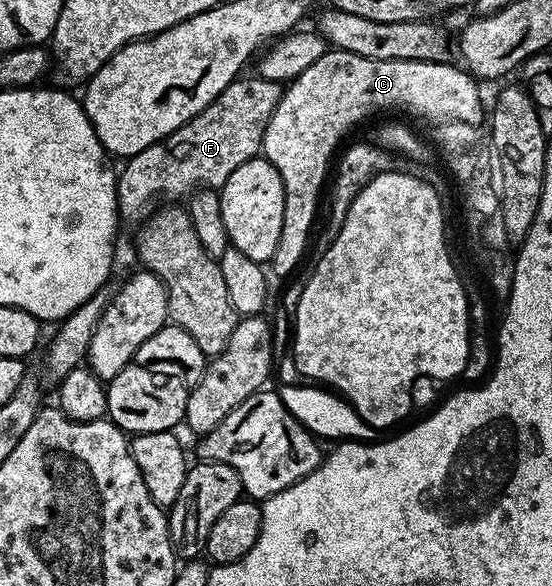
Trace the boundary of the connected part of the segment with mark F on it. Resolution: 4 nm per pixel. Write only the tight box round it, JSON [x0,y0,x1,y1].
[117,77,284,227]

